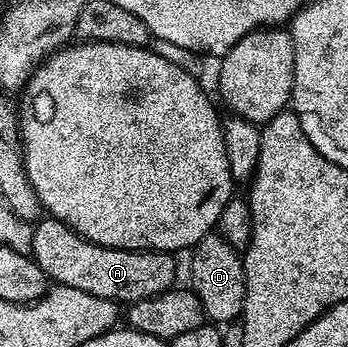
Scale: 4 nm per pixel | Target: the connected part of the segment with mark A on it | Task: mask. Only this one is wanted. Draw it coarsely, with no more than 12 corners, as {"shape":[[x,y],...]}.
{"shape":[[40,218],[30,253],[53,285],[117,302],[177,283],[171,252],[107,248]]}

